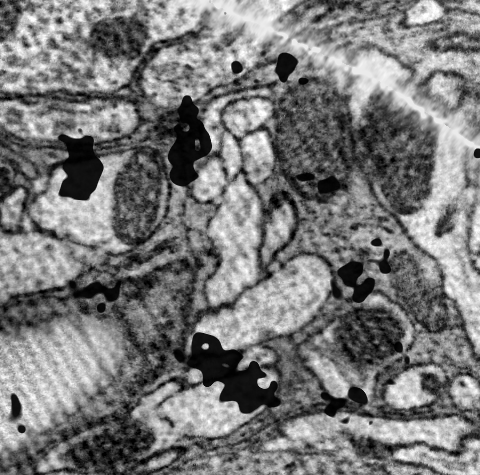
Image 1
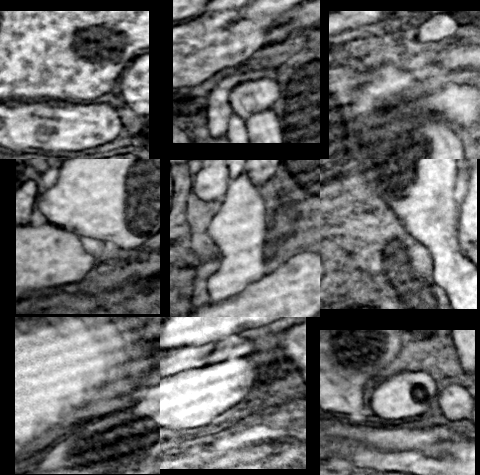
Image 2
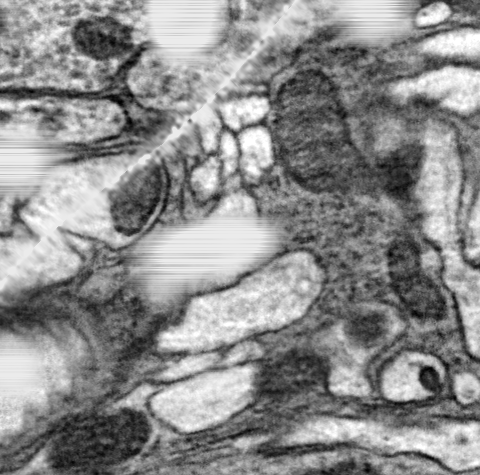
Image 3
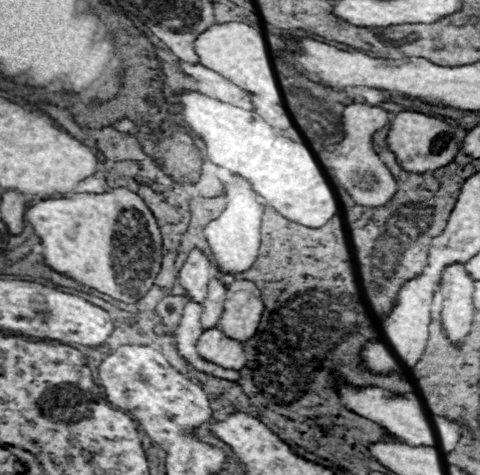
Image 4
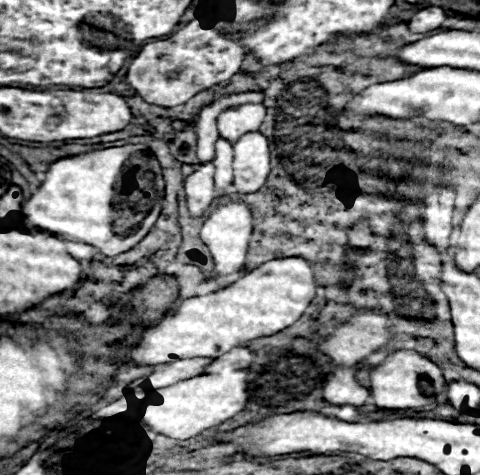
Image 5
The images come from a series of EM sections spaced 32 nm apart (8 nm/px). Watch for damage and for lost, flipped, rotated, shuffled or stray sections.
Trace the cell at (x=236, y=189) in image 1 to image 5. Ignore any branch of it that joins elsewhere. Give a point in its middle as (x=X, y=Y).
(x=227, y=232)

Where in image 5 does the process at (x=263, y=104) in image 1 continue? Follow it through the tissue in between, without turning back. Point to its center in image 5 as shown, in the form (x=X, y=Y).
(x=248, y=119)

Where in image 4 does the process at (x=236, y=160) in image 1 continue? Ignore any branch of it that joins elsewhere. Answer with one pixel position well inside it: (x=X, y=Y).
(x=213, y=311)

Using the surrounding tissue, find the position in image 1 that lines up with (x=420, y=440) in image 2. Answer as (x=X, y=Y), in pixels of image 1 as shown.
(x=431, y=431)

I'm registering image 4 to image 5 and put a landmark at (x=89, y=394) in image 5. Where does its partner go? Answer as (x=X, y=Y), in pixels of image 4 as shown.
(x=138, y=46)

